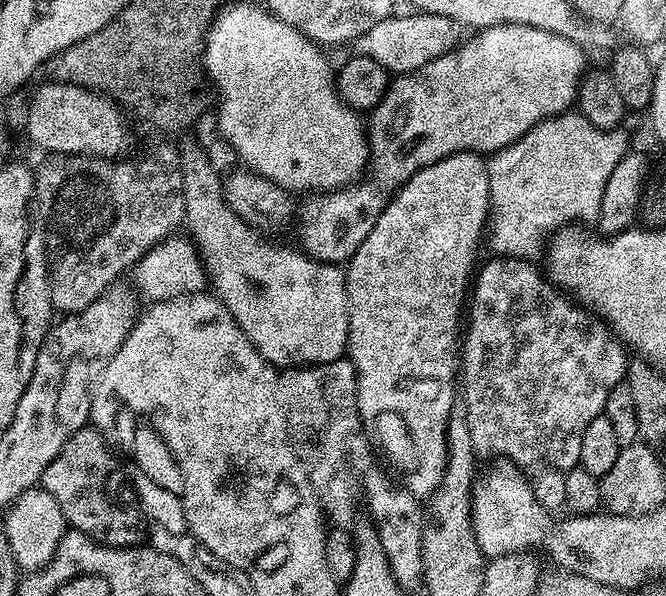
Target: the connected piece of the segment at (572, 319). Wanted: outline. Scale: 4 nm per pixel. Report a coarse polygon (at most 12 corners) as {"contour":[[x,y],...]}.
{"contour":[[531,259],[483,261],[474,446],[575,468],[625,345]]}

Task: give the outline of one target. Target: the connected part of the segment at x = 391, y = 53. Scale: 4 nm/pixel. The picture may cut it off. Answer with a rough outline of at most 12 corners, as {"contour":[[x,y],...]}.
{"contour":[[390,15],[353,41],[353,53],[397,76],[459,43],[447,16]]}

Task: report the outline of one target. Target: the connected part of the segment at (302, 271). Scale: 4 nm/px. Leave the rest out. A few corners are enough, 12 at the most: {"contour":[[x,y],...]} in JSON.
{"contour":[[179,153],[215,295],[277,369],[348,351],[337,265],[275,248]]}

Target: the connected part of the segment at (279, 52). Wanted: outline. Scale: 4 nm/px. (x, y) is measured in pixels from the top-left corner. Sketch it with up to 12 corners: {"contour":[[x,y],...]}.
{"contour":[[256,4],[204,42],[239,163],[292,194],[359,181],[325,49]]}

